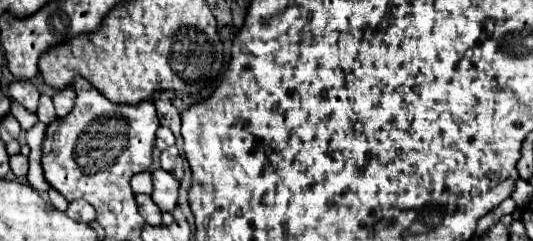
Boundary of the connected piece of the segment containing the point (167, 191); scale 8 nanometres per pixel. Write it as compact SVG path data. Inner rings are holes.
M156 169L152 171L152 183L154 183L154 191L152 191L152 201L160 207L160 211L172 211L176 207L176 199L178 199L178 187L180 183L174 179L174 175L170 175L164 169Z

